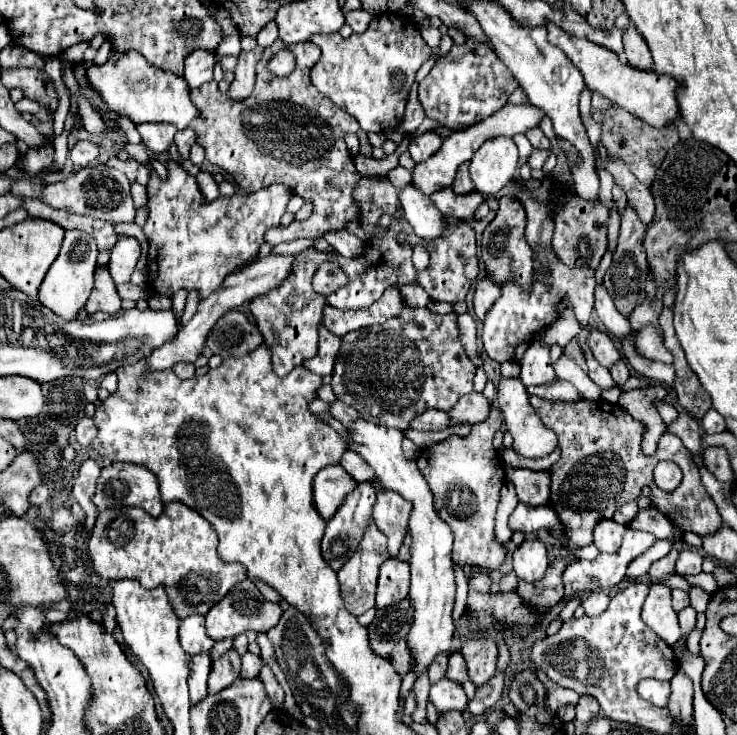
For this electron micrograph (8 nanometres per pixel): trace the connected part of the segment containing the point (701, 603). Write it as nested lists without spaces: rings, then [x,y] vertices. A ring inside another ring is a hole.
[[[693,587],[691,593],[689,593],[689,597],[691,597],[691,607],[693,607],[697,613],[705,613],[705,611],[707,611],[707,605],[709,605],[709,601],[711,601],[711,593],[703,591],[701,587]]]

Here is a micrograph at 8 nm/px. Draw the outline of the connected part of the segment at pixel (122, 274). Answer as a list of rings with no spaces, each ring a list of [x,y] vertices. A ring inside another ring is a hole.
[[[121,235],[111,251],[111,261],[109,261],[109,273],[113,281],[127,283],[135,271],[139,257],[141,257],[141,243],[135,237]]]

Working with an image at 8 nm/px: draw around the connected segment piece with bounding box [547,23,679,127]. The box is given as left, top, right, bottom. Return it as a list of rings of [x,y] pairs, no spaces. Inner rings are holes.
[[[547,27],[551,43],[561,47],[565,55],[575,63],[575,67],[583,73],[585,85],[591,91],[597,91],[611,99],[621,109],[629,111],[631,115],[639,117],[641,121],[649,123],[651,127],[665,127],[669,123],[675,123],[679,117],[679,105],[677,105],[677,87],[679,83],[669,75],[657,75],[655,71],[635,71],[635,67],[627,67],[627,63],[621,63],[619,57],[585,39],[575,39],[573,35],[567,35],[561,27]]]

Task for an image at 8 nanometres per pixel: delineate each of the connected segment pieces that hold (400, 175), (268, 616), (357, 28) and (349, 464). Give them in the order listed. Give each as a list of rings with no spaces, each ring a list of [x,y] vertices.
[[[399,165],[399,167],[395,167],[393,171],[389,171],[389,173],[387,173],[387,177],[389,177],[389,179],[391,179],[391,183],[399,189],[399,187],[403,187],[405,183],[409,183],[409,181],[411,181],[411,171]]]
[[[245,579],[241,583],[237,583],[215,607],[211,607],[211,611],[205,615],[205,625],[207,625],[207,635],[213,641],[221,641],[221,639],[235,639],[237,635],[245,633],[245,631],[255,631],[255,633],[265,633],[271,627],[275,627],[275,623],[281,617],[281,607],[273,601],[267,601],[259,589],[255,587],[255,583],[251,579]]]
[[[359,9],[359,11],[347,13],[345,19],[347,19],[347,23],[351,25],[351,29],[353,29],[355,33],[363,33],[363,31],[367,31],[367,27],[369,27],[373,15],[367,13],[367,11],[363,11],[363,9]]]
[[[345,451],[341,457],[341,467],[357,481],[373,481],[375,471],[371,471],[371,467],[367,467],[367,461],[363,461],[355,451]]]

